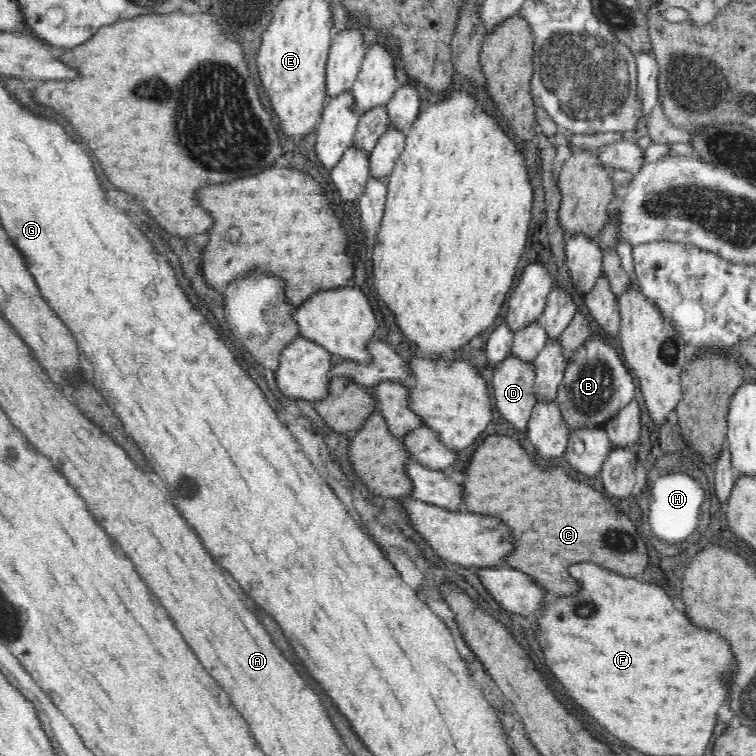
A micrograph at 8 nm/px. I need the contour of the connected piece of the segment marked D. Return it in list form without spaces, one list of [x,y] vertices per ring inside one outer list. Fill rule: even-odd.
[[[511,354],[504,362],[496,368],[492,368],[492,404],[496,406],[496,412],[503,420],[512,424],[512,428],[526,432],[536,399],[534,398],[534,365],[533,363],[522,362]]]

